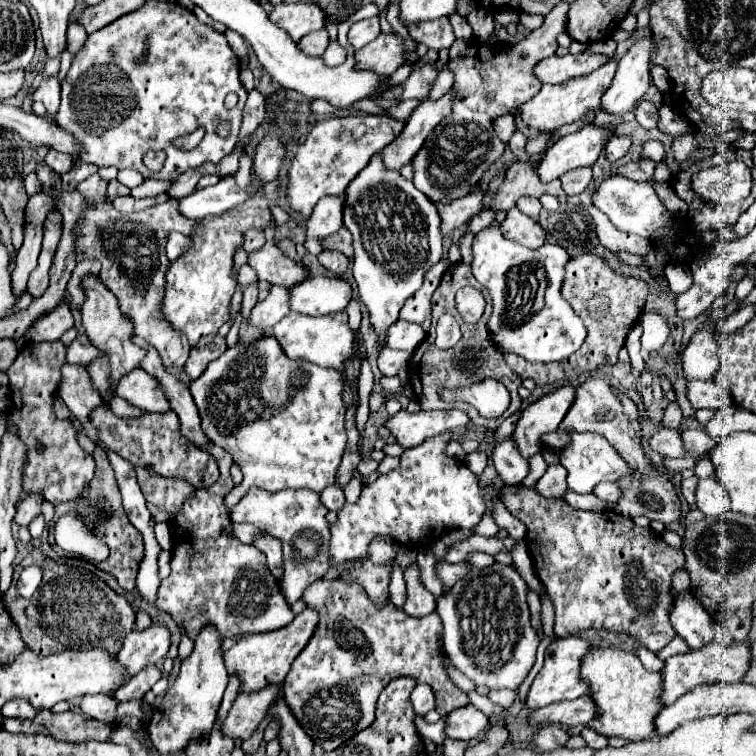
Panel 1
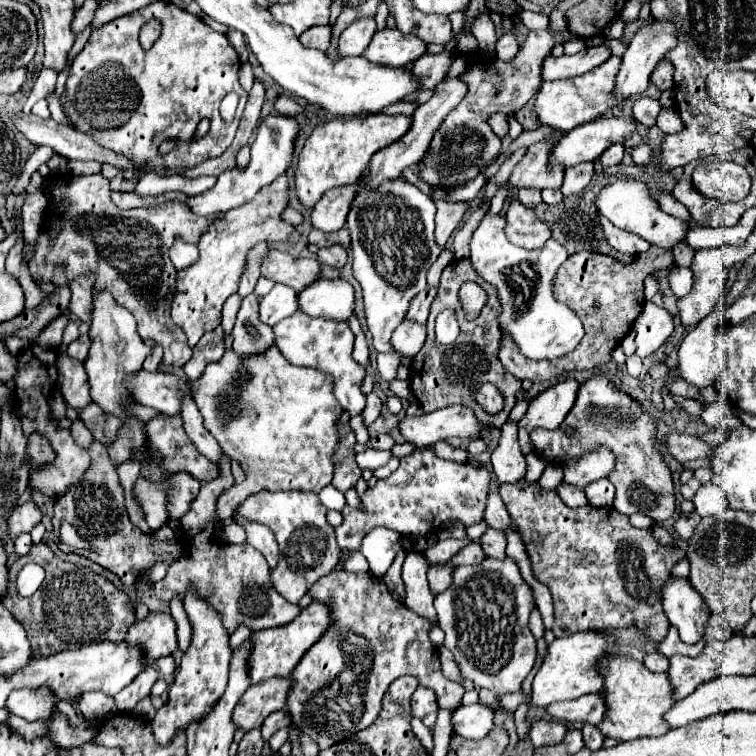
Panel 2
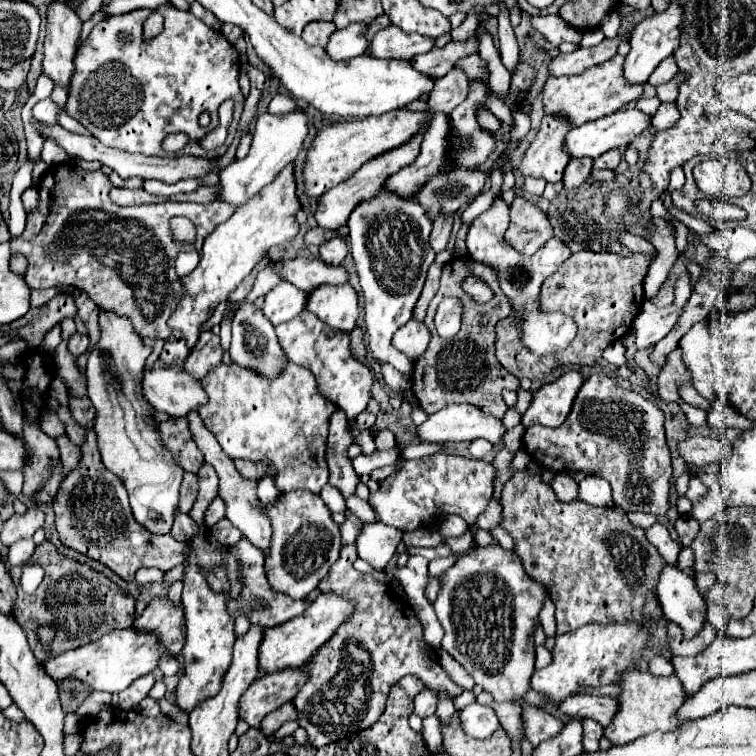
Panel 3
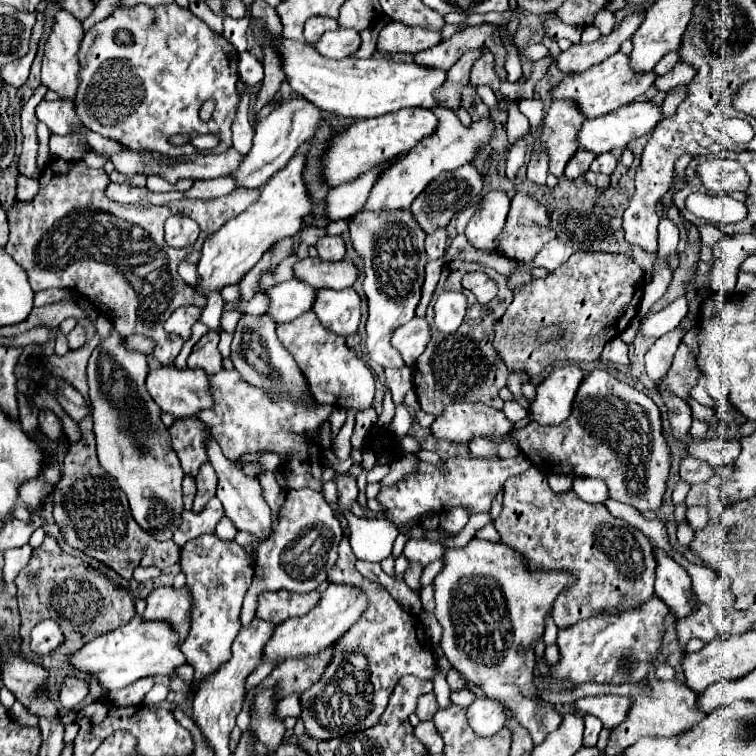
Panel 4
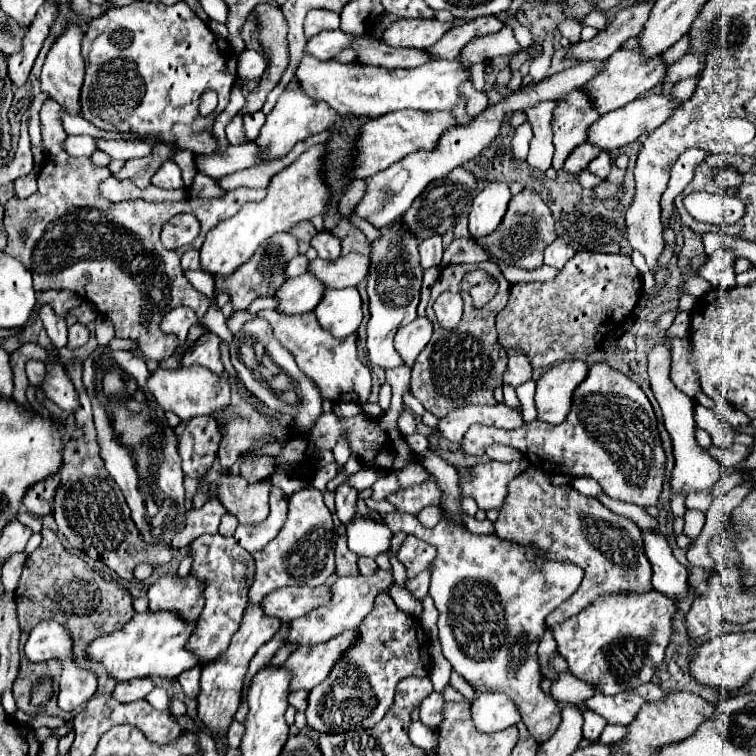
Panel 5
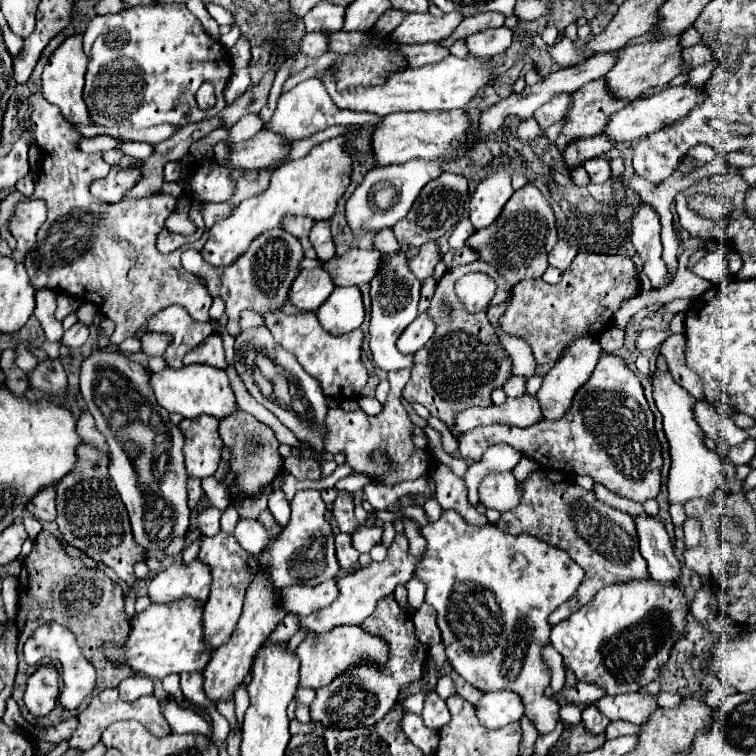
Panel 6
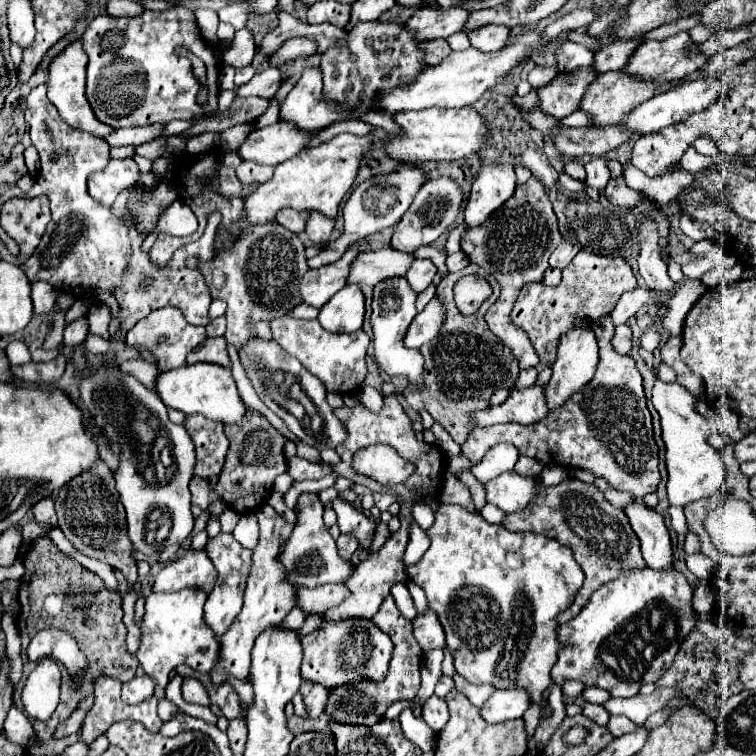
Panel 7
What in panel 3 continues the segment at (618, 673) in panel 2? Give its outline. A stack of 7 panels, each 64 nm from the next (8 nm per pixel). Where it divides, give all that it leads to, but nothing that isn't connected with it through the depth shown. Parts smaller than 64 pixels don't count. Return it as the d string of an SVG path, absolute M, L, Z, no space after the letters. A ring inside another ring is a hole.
M632 672L622 682L622 694L620 694L620 712L616 714L616 720L604 730L604 736L614 746L624 746L628 742L634 742L640 736L646 736L650 732L674 732L682 722L676 718L676 712L680 706L688 700L688 694L684 692L680 680L672 674L666 678L656 678L650 672Z

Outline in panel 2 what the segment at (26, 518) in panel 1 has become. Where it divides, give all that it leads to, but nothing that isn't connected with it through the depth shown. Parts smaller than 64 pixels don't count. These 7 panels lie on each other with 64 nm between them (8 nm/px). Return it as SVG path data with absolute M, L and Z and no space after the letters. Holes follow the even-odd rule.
M34 502L18 504L12 512L12 516L8 518L8 536L16 538L22 532L30 532L40 520L42 520L42 512L38 510L38 506Z

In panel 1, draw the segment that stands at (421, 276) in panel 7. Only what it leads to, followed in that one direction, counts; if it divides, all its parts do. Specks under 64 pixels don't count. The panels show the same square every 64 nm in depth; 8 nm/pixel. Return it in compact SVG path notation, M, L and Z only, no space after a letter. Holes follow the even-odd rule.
M476 188L476 192L454 200L452 204L436 204L438 214L440 214L440 232L442 236L454 232L456 228L460 228L462 224L466 224L472 216L476 216L482 208L482 196L484 190Z

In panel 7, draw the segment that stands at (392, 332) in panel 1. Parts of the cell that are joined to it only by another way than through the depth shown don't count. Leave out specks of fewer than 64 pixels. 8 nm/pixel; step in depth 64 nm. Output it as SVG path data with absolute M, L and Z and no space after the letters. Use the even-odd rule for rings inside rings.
M434 296L426 308L422 312L416 314L416 318L412 320L406 338L404 338L404 346L408 348L420 348L422 344L426 344L428 340L436 338L438 332L442 330L444 318L446 318L446 308L444 304L438 300L438 296Z

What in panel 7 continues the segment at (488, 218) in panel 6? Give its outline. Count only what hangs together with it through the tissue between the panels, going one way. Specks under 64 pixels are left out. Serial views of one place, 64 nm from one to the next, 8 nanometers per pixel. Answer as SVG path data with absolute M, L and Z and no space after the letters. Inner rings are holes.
M512 164L482 166L474 178L470 198L464 210L466 224L482 224L496 208L500 208L516 188L516 172Z

